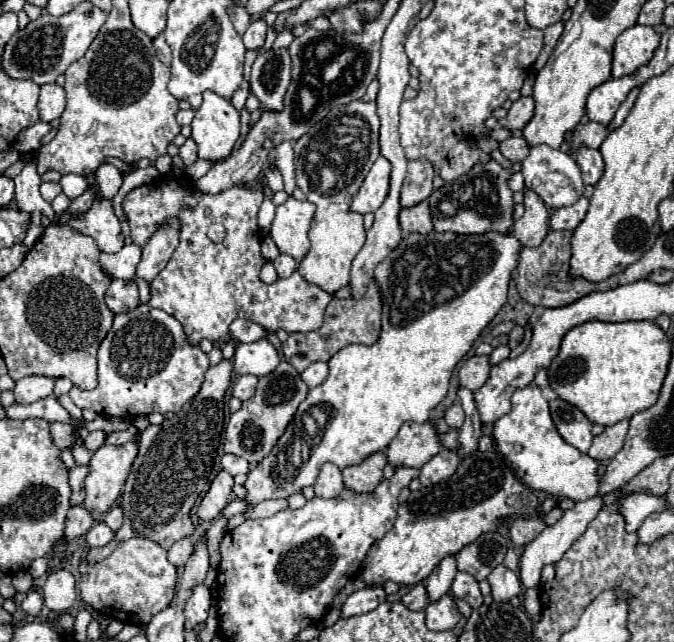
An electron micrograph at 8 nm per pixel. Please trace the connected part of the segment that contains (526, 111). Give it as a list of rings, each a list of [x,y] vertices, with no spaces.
[[[521,96],[519,100],[513,102],[513,106],[507,112],[507,116],[501,118],[499,124],[503,128],[507,128],[507,130],[519,130],[529,122],[531,116],[533,116],[533,98],[523,98]]]

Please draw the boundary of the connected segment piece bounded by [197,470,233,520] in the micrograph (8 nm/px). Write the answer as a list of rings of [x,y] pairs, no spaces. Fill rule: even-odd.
[[[219,472],[209,488],[209,492],[205,494],[205,498],[199,502],[197,506],[197,518],[199,520],[215,520],[221,510],[225,508],[225,504],[231,498],[231,488],[233,488],[233,476],[227,472]]]

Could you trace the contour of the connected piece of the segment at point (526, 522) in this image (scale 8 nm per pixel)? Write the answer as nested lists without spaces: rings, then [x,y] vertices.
[[[517,518],[513,520],[511,524],[511,540],[517,544],[517,546],[525,546],[529,544],[541,530],[545,528],[545,524],[541,522],[541,518]]]

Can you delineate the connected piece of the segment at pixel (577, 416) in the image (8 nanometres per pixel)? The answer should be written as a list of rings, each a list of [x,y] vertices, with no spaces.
[[[561,398],[551,400],[549,406],[551,406],[551,416],[557,426],[557,432],[563,436],[563,440],[575,446],[577,450],[587,452],[593,440],[593,434],[591,434],[593,424],[587,420],[587,416],[579,408],[575,408],[573,404]]]

